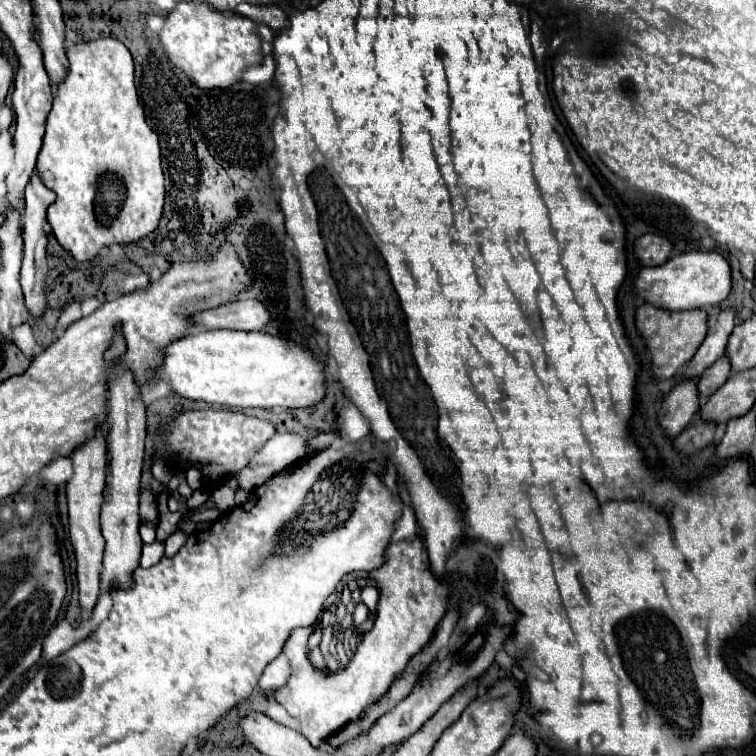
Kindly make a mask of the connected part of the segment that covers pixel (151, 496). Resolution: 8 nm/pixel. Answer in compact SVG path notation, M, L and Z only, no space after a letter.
M142 491L140 493L140 517L142 523L156 521L158 519L158 495L154 491Z

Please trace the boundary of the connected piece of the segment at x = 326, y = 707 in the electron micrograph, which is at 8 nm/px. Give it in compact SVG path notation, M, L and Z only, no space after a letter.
M416 537L416 543L392 543L386 549L386 563L372 571L370 577L378 583L380 589L374 627L362 637L356 655L344 669L326 673L310 663L308 637L314 631L314 625L296 629L284 645L284 653L292 665L292 675L284 687L276 689L276 701L284 705L294 719L300 721L300 733L312 745L320 745L350 721L360 719L366 707L376 703L388 691L388 685L396 679L398 673L404 671L410 657L414 657L432 639L436 625L446 613L452 587L448 581L436 577L430 571L420 537Z

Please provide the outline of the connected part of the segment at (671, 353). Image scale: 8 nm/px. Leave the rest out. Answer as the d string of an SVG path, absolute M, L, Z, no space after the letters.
M644 303L636 309L636 327L638 333L646 345L646 349L652 355L652 373L650 377L654 381L662 381L662 379L672 379L678 369L682 365L686 365L696 349L700 347L700 343L706 337L708 325L706 325L706 311L702 309L694 309L694 311L664 311L658 309L650 303Z

